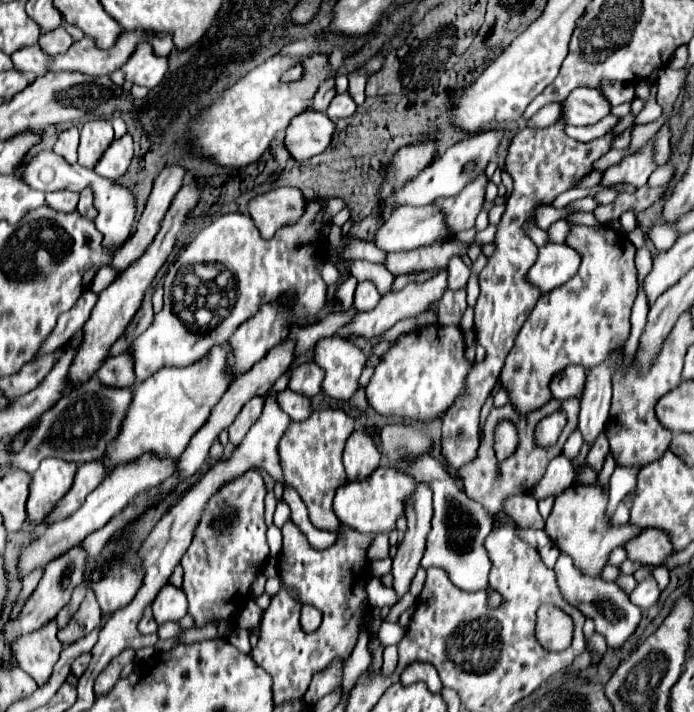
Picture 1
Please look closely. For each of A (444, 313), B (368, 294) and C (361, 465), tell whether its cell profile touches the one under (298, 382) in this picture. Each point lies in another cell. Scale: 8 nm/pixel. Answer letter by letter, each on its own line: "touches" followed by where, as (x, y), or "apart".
A: apart
B: apart
C: apart

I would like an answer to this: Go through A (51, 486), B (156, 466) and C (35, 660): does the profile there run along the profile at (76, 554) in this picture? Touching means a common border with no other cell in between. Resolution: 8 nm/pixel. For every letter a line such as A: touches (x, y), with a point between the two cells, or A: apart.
A: apart
B: touches (61, 555)
C: touches (32, 631)

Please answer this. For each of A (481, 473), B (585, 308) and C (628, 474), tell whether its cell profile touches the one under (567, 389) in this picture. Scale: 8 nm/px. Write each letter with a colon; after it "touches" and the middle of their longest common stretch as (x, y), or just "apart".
A: touches (565, 399)
B: touches (559, 371)
C: apart

